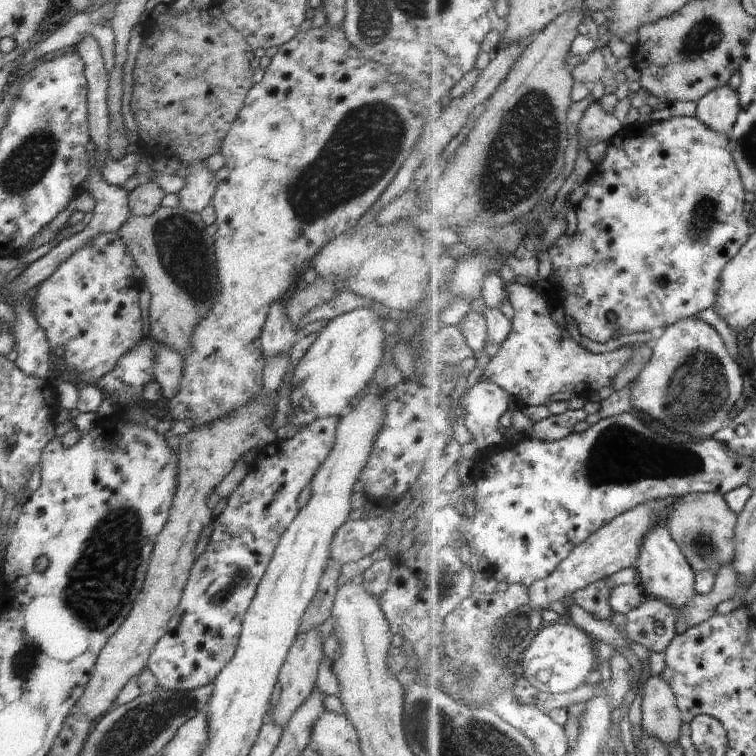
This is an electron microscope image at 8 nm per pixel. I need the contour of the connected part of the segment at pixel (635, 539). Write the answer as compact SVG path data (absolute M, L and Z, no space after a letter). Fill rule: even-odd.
M676 501L646 502L603 526L602 530L598 530L598 533L590 536L588 541L579 545L573 554L570 554L570 557L566 558L561 566L558 566L557 573L552 574L549 578L538 580L533 585L530 604L540 611L547 610L548 604L551 602L572 601L580 590L584 590L600 580L609 579L622 569L636 568L640 550L644 547L648 534L656 528L656 523L669 522L670 514L674 510L673 504Z

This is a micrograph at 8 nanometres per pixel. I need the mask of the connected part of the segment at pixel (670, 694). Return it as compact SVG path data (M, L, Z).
M662 674L651 676L646 682L644 699L643 729L672 751L676 742L680 742L684 727L674 688Z

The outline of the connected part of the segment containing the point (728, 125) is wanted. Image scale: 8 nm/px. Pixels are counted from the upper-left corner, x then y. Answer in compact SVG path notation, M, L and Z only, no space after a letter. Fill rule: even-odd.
M729 84L720 86L698 104L698 118L704 120L708 126L712 126L712 130L730 136L734 133L736 122L742 112L739 90L733 90Z

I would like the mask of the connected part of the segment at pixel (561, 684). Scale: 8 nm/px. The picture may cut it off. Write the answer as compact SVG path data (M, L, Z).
M555 622L546 624L534 638L532 646L528 648L526 659L520 665L520 670L539 691L559 694L585 686L596 668L596 662L598 658L590 634L573 622L569 624Z

